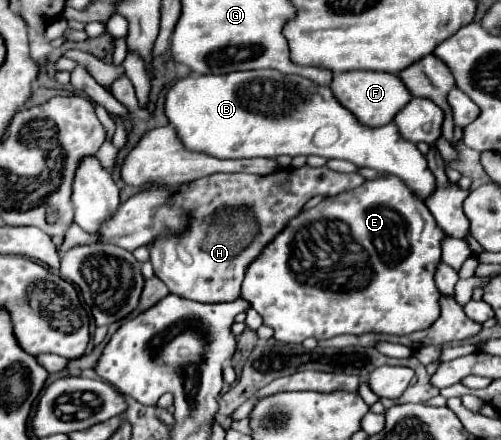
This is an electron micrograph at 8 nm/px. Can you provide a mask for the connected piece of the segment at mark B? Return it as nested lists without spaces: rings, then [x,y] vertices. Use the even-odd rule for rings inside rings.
[[[250,70],[250,72],[230,72],[230,74],[222,74],[222,76],[214,76],[214,74],[206,74],[206,76],[188,76],[188,78],[184,78],[184,80],[178,80],[172,88],[170,88],[170,92],[168,92],[168,96],[166,96],[166,116],[168,116],[168,120],[170,120],[170,124],[174,124],[174,128],[178,130],[178,136],[182,138],[182,142],[184,142],[184,146],[188,148],[188,150],[206,150],[206,154],[214,154],[216,158],[258,158],[258,156],[264,156],[264,158],[278,158],[278,156],[310,156],[310,154],[316,154],[316,156],[322,156],[322,158],[342,158],[342,160],[350,160],[350,162],[354,162],[358,168],[374,168],[374,170],[378,170],[378,172],[384,172],[384,174],[394,174],[394,176],[398,176],[400,180],[404,180],[420,198],[426,198],[428,194],[432,194],[432,190],[436,188],[436,178],[434,178],[434,174],[428,170],[428,164],[426,164],[426,158],[420,154],[420,150],[418,150],[418,146],[414,144],[414,142],[408,142],[408,140],[404,140],[402,136],[400,136],[400,132],[398,132],[398,128],[396,128],[396,124],[394,122],[390,122],[390,124],[386,124],[386,126],[378,126],[378,128],[370,128],[370,126],[364,126],[364,124],[360,124],[358,122],[358,118],[350,112],[350,110],[346,110],[336,98],[334,98],[334,94],[332,94],[332,90],[328,88],[328,86],[320,86],[320,84],[316,84],[316,82],[312,82],[312,80],[308,80],[308,78],[302,78],[302,76],[296,76],[296,74],[282,74],[282,72],[278,72],[278,70]],[[334,126],[334,130],[328,130],[328,146],[322,146],[320,142],[318,142],[318,132],[320,130],[324,130],[324,128],[332,128]]]

